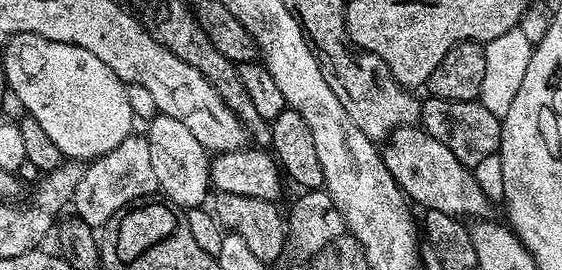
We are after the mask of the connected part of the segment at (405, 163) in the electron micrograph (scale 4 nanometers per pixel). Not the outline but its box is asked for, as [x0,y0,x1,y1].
[383,127,491,218]

